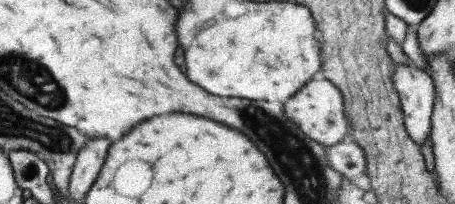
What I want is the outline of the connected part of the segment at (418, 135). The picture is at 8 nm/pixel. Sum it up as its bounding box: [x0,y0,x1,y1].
[392,61,434,148]

